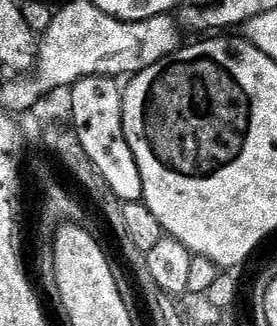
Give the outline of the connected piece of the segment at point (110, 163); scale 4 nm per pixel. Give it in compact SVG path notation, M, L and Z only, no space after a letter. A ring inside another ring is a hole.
M115 76L82 77L71 85L70 92L71 125L76 129L83 150L96 166L98 175L106 179L107 186L120 201L143 201L142 175L124 134L121 82Z

